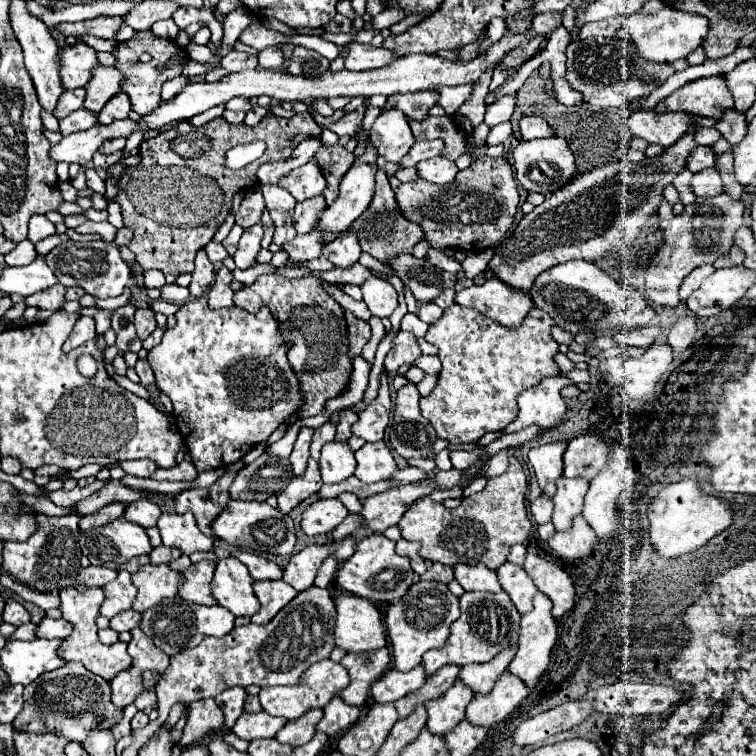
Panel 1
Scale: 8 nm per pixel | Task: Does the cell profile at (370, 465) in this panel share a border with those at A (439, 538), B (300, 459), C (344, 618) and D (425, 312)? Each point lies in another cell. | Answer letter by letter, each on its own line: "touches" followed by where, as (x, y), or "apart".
A: apart
B: apart
C: apart
D: apart

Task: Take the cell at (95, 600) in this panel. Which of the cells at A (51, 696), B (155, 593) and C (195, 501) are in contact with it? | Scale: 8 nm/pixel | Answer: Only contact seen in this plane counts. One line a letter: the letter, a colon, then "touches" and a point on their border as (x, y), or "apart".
A: touches (90, 670)
B: apart
C: apart

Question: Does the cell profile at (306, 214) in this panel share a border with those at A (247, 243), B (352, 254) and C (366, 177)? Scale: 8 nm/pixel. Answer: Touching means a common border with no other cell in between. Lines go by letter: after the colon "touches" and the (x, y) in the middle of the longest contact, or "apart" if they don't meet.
A: apart
B: apart
C: touches (320, 215)

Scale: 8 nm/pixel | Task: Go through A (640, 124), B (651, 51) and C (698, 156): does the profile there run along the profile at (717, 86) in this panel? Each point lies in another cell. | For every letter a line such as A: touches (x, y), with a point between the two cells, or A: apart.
A: touches (678, 112)
B: apart
C: apart

